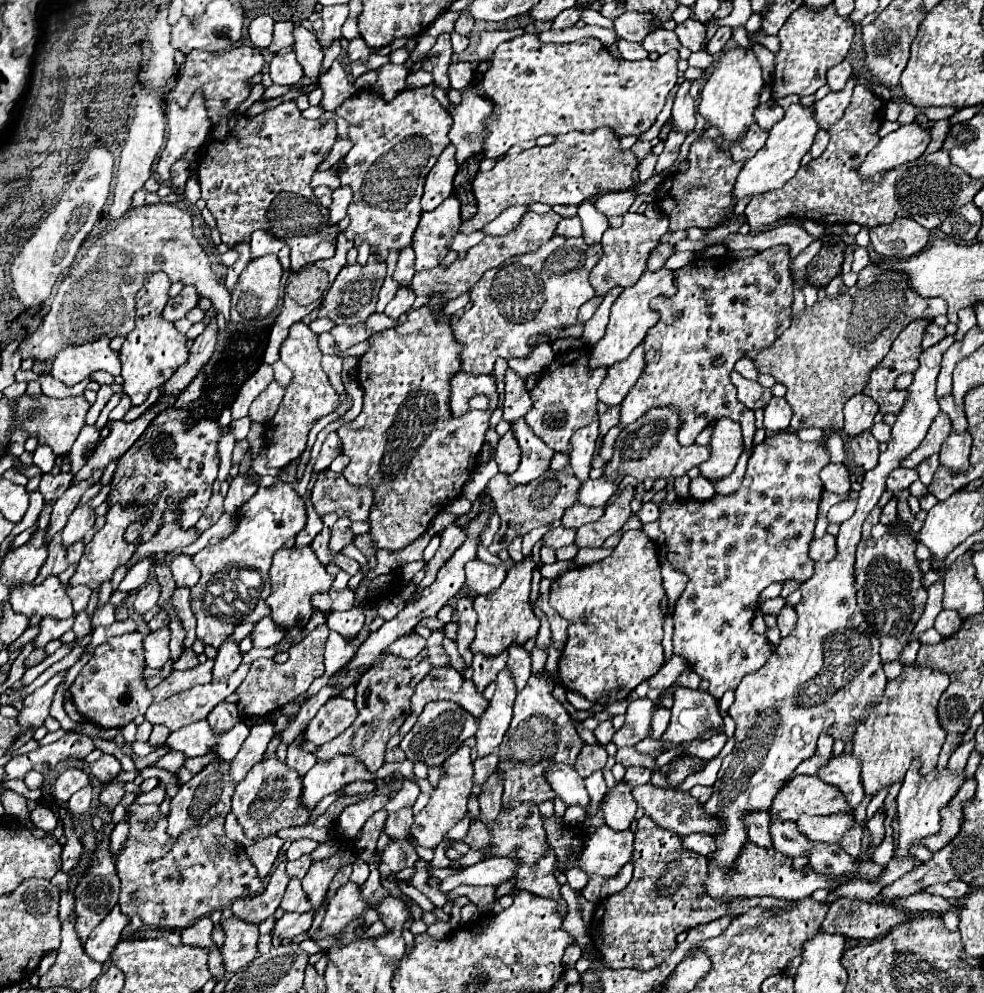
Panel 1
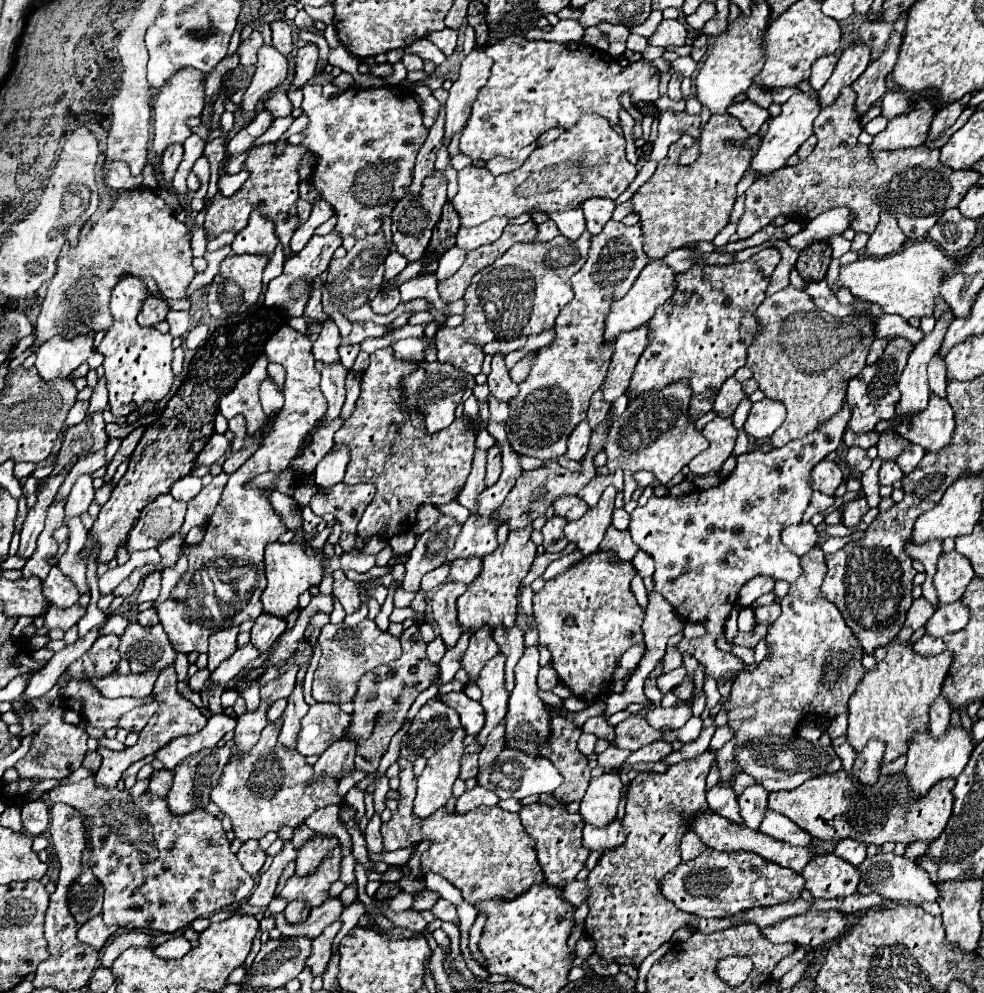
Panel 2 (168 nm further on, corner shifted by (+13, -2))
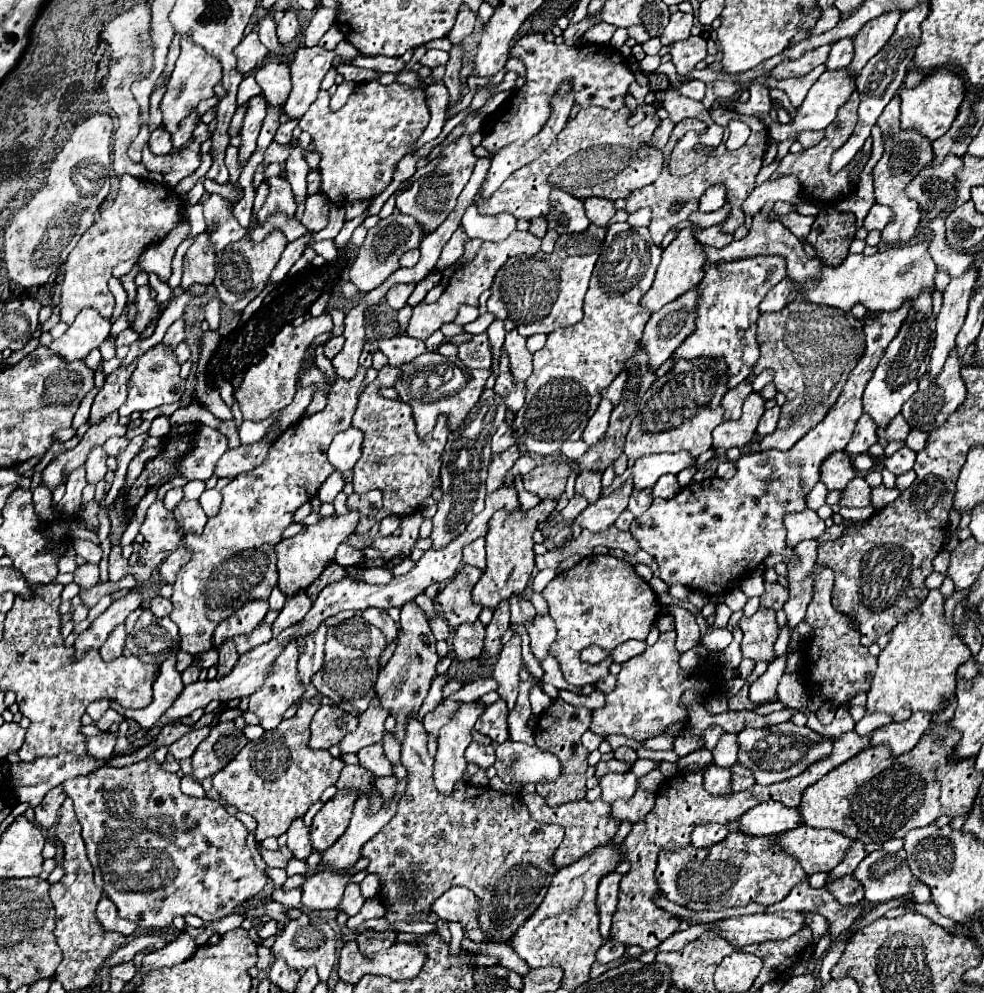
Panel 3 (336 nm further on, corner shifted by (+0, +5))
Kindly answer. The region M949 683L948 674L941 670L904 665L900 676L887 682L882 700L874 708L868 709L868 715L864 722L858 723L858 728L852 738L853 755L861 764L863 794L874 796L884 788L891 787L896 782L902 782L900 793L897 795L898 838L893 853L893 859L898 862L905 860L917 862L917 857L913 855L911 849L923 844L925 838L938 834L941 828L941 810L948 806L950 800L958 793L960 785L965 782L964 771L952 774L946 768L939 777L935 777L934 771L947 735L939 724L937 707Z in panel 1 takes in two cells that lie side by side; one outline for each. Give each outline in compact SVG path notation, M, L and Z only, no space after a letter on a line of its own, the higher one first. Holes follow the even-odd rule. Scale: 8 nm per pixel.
M904 665L900 676L887 682L882 700L874 708L868 709L868 715L864 722L858 723L858 728L852 738L853 755L861 764L863 794L874 796L884 788L891 787L896 782L902 782L914 759L919 759L923 777L935 769L947 735L939 724L937 707L944 689L948 687L949 683L948 674L941 670L914 667L913 665Z
M914 759L903 778L899 794L897 795L897 820L898 838L895 844L894 860L904 862L912 860L917 862L911 849L923 844L925 838L938 834L941 828L941 810L945 809L958 793L958 788L965 782L965 772L952 774L947 768L939 777L935 777L935 771L930 771L926 776L921 776L921 763Z

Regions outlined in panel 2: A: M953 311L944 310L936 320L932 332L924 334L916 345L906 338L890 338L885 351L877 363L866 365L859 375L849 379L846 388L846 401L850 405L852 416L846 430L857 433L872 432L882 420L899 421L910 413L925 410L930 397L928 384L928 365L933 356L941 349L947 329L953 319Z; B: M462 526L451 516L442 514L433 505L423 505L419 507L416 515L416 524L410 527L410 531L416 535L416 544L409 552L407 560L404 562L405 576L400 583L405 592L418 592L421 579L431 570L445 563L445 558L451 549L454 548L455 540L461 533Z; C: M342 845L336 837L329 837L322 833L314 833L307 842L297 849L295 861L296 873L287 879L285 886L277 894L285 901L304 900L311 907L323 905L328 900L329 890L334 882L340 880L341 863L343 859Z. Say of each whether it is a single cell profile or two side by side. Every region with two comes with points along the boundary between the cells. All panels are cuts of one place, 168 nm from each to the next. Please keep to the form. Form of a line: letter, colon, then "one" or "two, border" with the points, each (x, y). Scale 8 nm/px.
A: two, border (915, 345), (897, 380), (897, 389), (900, 395), (893, 409), (894, 419)
B: two, border (442, 514), (429, 526), (416, 536)
C: two, border (339, 845), (330, 851), (308, 874), (301, 875), (295, 873)

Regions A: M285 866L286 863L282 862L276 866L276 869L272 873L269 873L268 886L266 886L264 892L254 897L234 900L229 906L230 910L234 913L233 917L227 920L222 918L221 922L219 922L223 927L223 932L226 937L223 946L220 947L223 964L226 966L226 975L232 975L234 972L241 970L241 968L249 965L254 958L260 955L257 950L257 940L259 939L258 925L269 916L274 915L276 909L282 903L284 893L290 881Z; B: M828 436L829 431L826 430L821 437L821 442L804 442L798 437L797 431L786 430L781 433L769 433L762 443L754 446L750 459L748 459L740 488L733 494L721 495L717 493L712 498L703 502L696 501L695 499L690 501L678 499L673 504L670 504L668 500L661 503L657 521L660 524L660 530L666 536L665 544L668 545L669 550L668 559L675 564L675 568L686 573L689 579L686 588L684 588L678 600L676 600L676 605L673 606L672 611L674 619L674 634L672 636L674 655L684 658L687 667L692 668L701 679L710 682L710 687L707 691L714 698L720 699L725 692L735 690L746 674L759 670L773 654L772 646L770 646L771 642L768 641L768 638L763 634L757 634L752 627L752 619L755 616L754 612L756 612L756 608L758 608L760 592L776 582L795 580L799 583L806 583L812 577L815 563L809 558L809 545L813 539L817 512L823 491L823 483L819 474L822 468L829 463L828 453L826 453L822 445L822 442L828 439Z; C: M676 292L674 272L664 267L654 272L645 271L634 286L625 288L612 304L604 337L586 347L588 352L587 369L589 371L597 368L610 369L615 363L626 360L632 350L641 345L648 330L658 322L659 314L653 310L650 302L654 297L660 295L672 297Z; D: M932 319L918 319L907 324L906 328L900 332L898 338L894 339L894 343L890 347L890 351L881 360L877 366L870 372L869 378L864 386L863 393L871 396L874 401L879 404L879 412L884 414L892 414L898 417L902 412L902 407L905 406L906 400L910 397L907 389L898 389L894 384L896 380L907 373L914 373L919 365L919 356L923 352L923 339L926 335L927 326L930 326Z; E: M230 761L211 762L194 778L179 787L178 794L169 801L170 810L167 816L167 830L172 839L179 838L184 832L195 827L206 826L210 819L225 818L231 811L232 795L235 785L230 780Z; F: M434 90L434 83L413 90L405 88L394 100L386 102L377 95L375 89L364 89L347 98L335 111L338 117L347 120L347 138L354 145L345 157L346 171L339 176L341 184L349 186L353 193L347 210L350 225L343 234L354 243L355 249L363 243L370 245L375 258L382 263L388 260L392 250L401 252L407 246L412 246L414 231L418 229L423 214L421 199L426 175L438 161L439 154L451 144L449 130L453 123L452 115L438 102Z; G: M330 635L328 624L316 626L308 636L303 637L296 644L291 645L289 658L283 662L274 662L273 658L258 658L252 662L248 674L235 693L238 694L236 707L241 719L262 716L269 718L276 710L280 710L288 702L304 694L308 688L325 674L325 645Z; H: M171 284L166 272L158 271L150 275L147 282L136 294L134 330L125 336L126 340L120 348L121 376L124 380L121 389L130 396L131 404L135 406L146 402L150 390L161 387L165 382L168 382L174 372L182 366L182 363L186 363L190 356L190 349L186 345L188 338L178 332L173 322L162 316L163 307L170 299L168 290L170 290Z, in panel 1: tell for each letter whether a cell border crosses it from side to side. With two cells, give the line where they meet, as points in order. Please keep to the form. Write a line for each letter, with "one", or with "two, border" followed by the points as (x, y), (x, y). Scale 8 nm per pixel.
A: two, border (233, 917), (235, 916), (257, 925)
B: one
C: one
D: one
E: one
F: one
G: one
H: one

